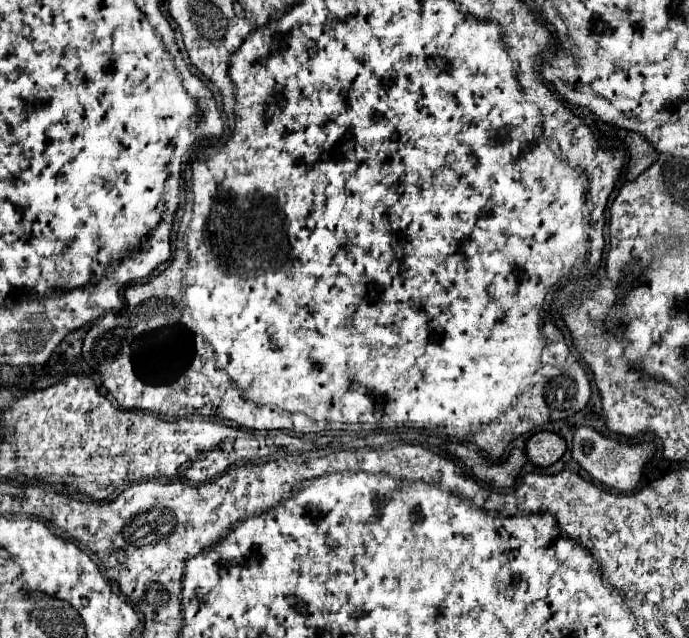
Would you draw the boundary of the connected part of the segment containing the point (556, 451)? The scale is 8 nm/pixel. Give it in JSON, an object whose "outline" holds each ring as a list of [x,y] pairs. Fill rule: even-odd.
{"outline":[[[541,431],[535,433],[529,441],[527,441],[527,457],[533,465],[537,467],[549,467],[555,461],[559,461],[565,453],[567,445],[565,441],[549,431]]]}

